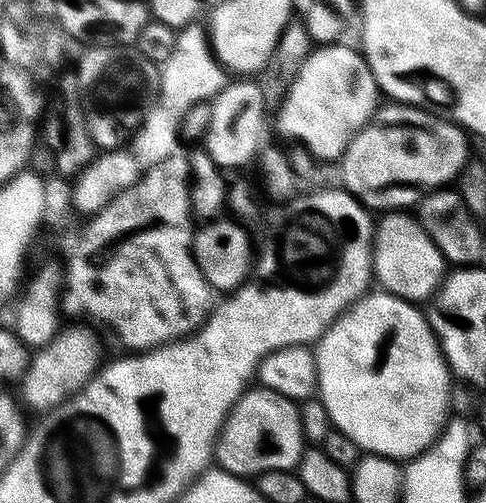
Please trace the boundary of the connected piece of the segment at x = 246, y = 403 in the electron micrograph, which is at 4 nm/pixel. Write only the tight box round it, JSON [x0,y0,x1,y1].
[215,386,306,478]

